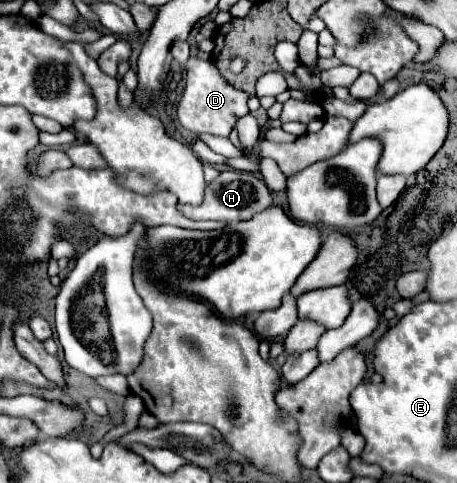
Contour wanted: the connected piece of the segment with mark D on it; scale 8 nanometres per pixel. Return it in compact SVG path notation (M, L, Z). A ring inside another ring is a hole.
M190 58L188 60L188 70L186 70L186 88L182 94L182 100L178 104L178 120L180 124L194 132L208 132L208 134L216 134L216 136L228 136L230 130L236 126L236 120L248 114L248 106L246 100L250 96L236 90L220 72L218 68L212 64L212 60L204 62L198 58Z

